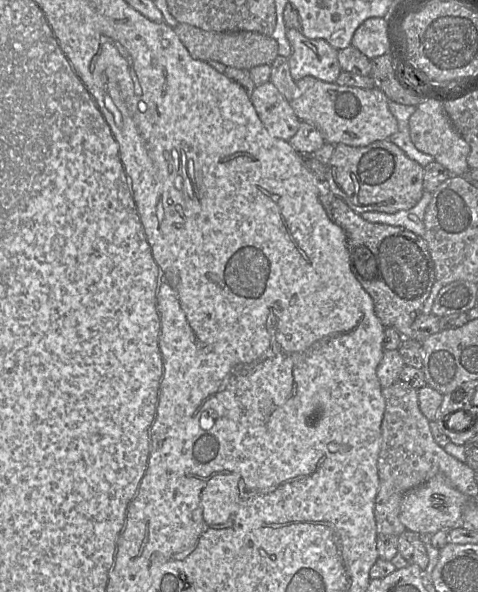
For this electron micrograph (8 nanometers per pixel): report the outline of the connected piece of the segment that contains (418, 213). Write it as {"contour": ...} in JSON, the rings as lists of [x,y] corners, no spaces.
{"contour":[[[424,191],[418,203],[410,209],[400,210],[395,213],[367,211],[360,215],[369,222],[401,226],[422,237],[425,232],[424,215],[431,198],[432,193]]]}

